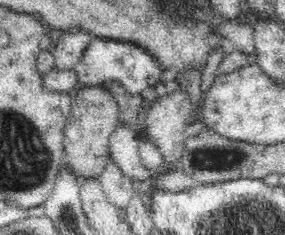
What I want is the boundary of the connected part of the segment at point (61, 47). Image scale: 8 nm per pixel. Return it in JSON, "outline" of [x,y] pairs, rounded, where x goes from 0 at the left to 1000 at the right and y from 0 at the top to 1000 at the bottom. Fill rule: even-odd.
{"outline":[[[249,119],[242,136],[221,136],[179,200],[189,298],[260,298],[323,162],[326,153],[281,119]]]}

